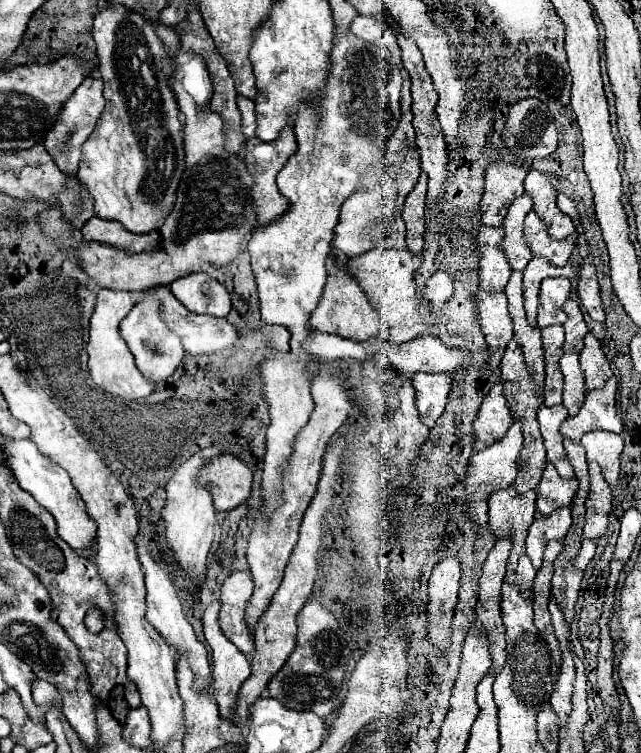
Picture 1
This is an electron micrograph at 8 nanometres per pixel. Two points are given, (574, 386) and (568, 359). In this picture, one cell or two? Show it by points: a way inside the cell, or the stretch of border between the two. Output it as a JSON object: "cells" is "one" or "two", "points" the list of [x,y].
{"cells":"one","points":[[571,373]]}

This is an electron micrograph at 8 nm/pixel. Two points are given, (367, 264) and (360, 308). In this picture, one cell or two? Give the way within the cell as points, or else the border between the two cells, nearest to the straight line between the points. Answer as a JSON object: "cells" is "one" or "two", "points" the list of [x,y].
{"cells":"two","points":[[353,277],[359,283],[363,292],[369,297],[371,306],[380,312],[380,317],[389,325],[386,335]]}

